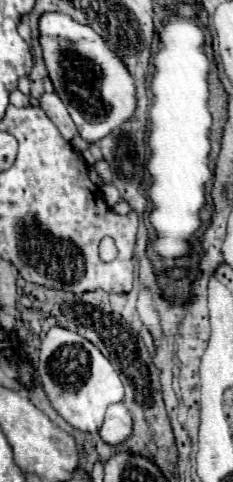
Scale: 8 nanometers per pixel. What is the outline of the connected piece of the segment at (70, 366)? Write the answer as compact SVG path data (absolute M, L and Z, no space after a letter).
M52 327L42 345L38 359L38 379L50 405L66 423L82 433L96 433L102 425L106 407L124 401L124 385L110 361L90 341L62 327Z

